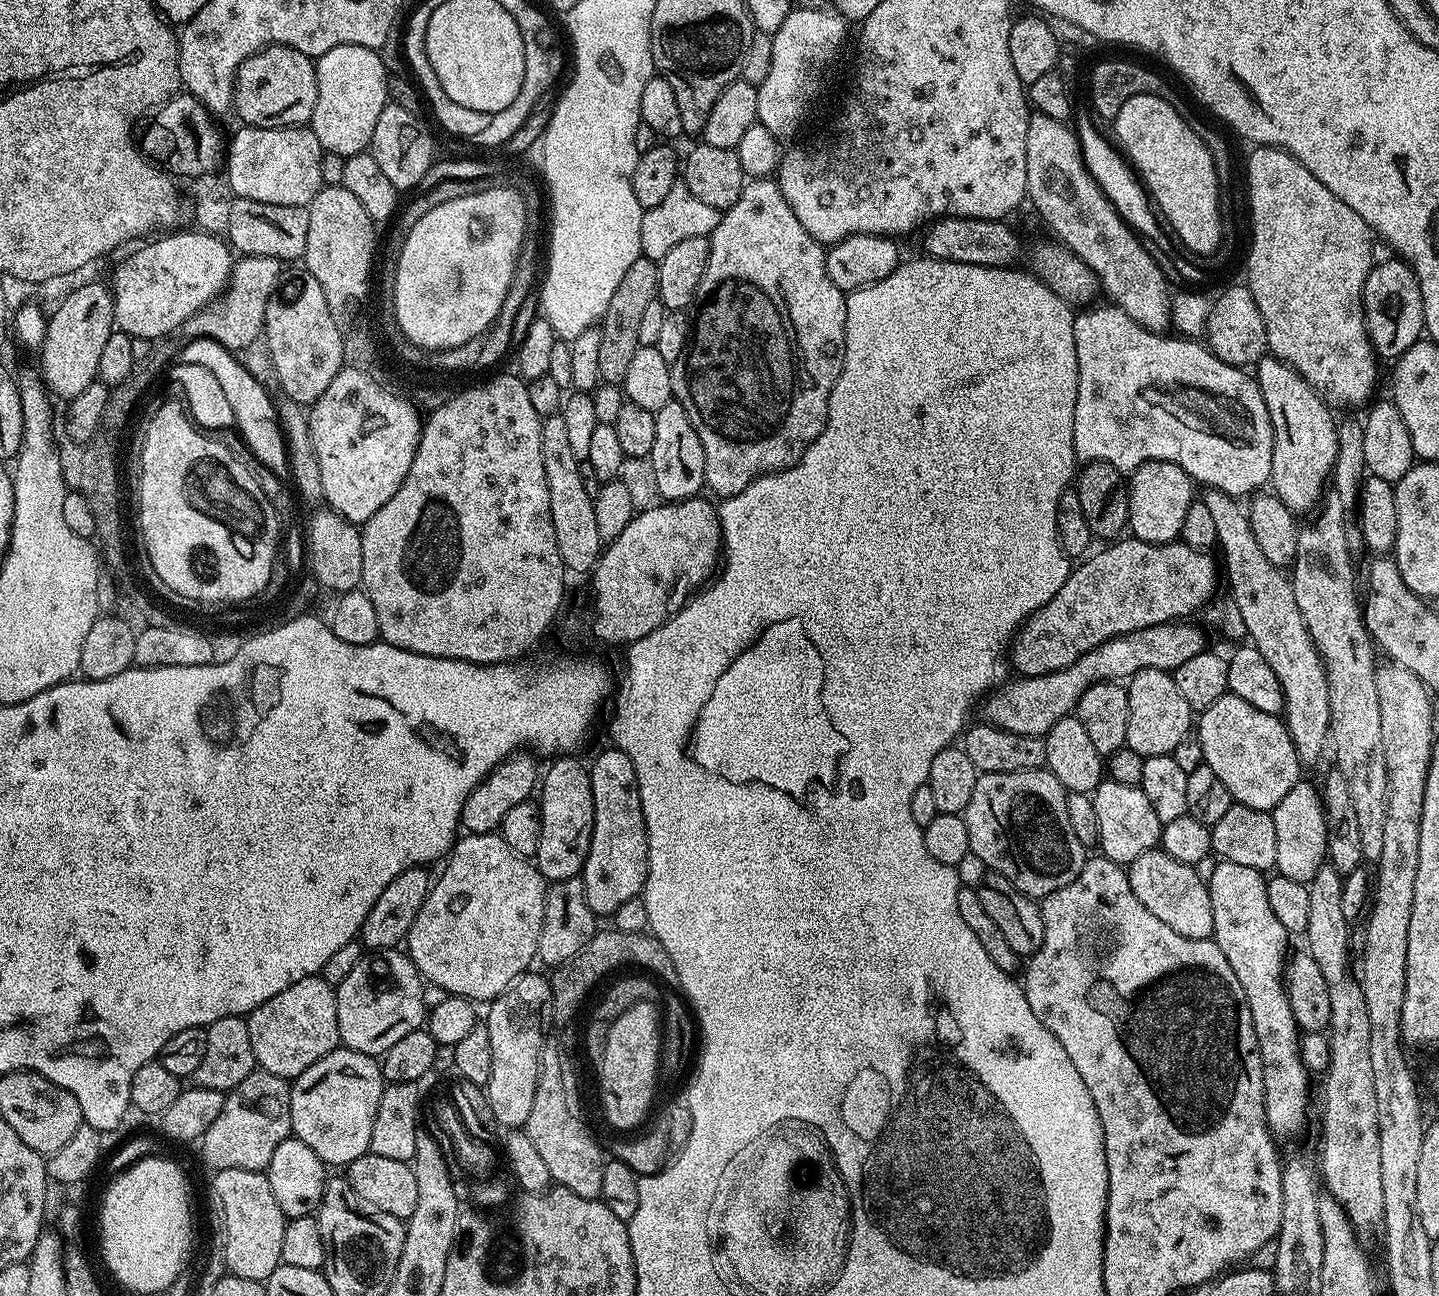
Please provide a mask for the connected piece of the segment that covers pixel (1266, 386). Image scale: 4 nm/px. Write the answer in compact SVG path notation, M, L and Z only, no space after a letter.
M1268 354L1255 365L1254 369L1256 369L1254 379L1262 390L1262 398L1266 402L1266 410L1270 414L1272 423L1271 491L1293 514L1308 512L1321 503L1320 495L1324 492L1324 484L1326 488L1332 475L1332 467L1337 454L1337 417L1332 417L1333 409L1329 407L1324 397L1318 395L1302 378L1302 374L1295 372L1286 361L1278 360L1275 356Z

